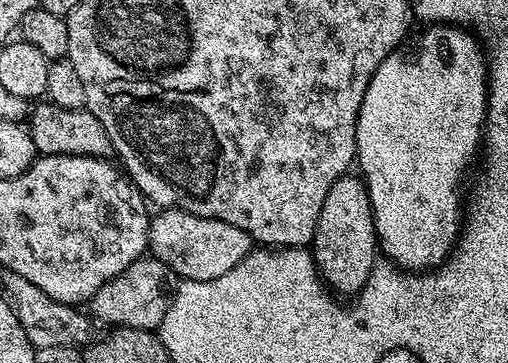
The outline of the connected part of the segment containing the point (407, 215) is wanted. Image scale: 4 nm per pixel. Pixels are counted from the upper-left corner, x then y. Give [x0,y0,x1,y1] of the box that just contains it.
[355,25,487,273]

